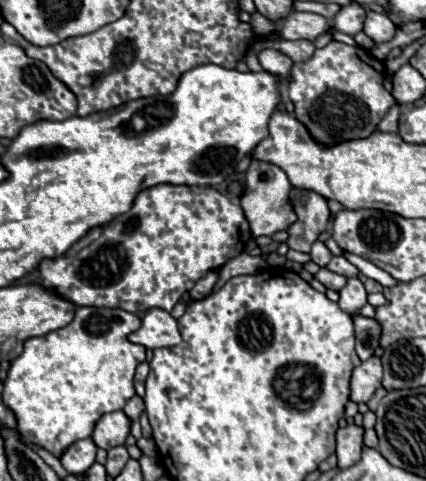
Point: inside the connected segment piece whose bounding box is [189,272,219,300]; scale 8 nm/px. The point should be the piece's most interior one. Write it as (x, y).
(205, 285)

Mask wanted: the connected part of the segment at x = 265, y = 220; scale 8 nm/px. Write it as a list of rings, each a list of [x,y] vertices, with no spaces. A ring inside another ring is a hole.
[[[253,160],[245,174],[245,188],[249,188],[249,192],[245,192],[245,200],[241,200],[241,208],[249,220],[253,236],[271,236],[273,232],[289,228],[293,212],[289,212],[289,200],[285,200],[285,196],[289,196],[291,184],[279,166],[263,160]]]

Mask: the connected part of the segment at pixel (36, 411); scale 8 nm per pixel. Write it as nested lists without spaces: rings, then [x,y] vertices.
[[[77,308],[75,318],[65,328],[45,336],[29,338],[23,354],[17,356],[3,384],[3,404],[13,412],[21,436],[61,458],[61,454],[77,440],[89,438],[97,420],[113,410],[121,410],[135,394],[133,374],[139,362],[145,360],[145,348],[127,340],[127,334],[141,326],[139,316],[119,308]]]

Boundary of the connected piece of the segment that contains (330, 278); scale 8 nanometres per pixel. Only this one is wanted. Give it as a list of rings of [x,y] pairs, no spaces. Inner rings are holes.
[[[321,268],[321,270],[315,274],[315,278],[317,278],[325,288],[331,288],[331,290],[337,290],[337,292],[339,292],[339,290],[345,286],[345,282],[347,282],[345,276],[339,276],[339,274],[335,274],[335,272],[327,270],[327,268]]]

